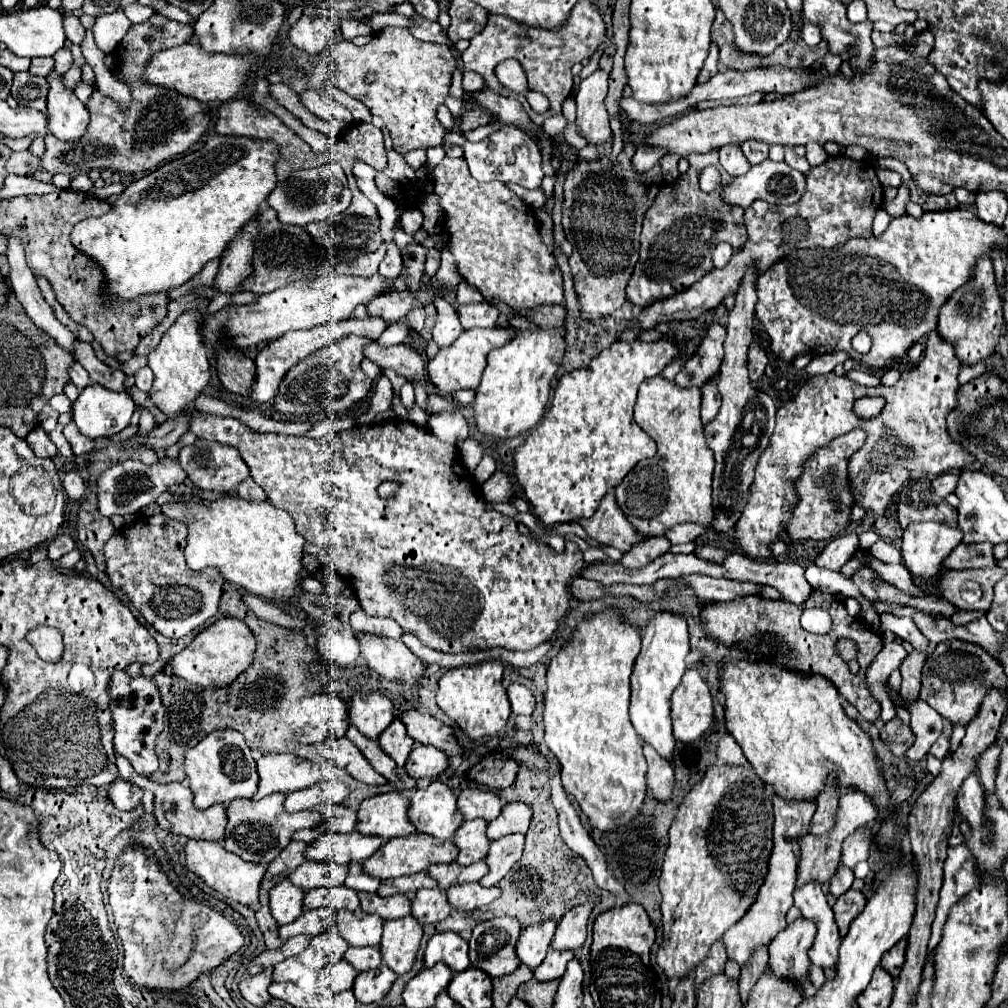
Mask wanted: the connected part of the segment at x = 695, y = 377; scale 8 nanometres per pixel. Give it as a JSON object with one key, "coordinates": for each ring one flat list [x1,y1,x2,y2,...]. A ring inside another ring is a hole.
{"coordinates":[[712,324,698,352,684,364,682,372,676,376,676,384,682,388,696,386,702,388,710,378,718,376,722,362,722,344,726,338,726,330,720,324]]}

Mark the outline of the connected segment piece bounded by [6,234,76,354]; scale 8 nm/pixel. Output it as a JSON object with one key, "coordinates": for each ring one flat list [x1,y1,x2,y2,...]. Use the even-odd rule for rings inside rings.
{"coordinates":[[8,236,8,248,6,248,6,258,8,258,8,264,10,264,10,274,8,274,8,282,10,282,10,286,12,286,12,292,14,292,14,298,24,306,24,310,26,310,26,314,28,314,28,318,40,328,40,330,44,330,52,340,56,340,56,344,62,348,62,350,66,350,66,352,70,352,70,354,74,354,74,342,76,342,76,336,56,318,56,314,54,314,54,310,46,304,46,300,44,300,44,296,40,294,40,290,38,290,38,286,36,286,36,280,34,280,34,274,32,274,32,270,28,268,28,264,26,264,26,258,24,258,24,244,22,244,22,240,18,238,18,236]]}

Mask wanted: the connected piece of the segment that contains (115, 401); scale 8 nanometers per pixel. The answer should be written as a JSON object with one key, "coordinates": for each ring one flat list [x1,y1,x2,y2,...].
{"coordinates":[[100,384,86,386,72,406,78,430,88,438,114,436,122,432,132,418,136,404,124,392,106,390]]}

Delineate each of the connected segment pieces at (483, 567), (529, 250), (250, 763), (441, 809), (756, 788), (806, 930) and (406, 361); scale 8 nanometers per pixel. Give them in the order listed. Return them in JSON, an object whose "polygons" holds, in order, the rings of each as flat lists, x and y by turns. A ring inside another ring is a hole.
{"polygons":[[[192,406,184,408,180,414,182,416,188,414,188,430,192,434,196,434,196,438,220,442,220,444,232,446,240,452,242,460,250,468,252,480,258,486,262,486,262,490,268,494,270,504,276,506,276,508,286,510,294,518,298,534,302,534,304,540,306,540,304,552,318,556,326,566,334,566,334,570,344,580,348,580,348,584,356,590,360,608,368,616,392,618,394,622,398,622,402,626,404,632,414,632,426,646,442,650,442,652,478,652,478,650,488,650,488,648,508,648,508,650,528,652,528,650,540,646,542,642,550,642,550,640,556,638,558,622,560,622,560,618,564,618,568,614,570,602,574,600,574,596,570,592,570,582,576,576,580,576,580,572,584,570,584,564,586,564,578,544,576,542,566,542,564,552,554,552,548,544,520,534,514,518,504,516,504,514,494,512,494,510,488,512,484,508,486,500,480,498,478,492,474,492,472,474,462,468,464,464,460,462,458,448,452,446,452,444,440,442,430,430,426,430,422,426,414,426,412,422,404,422,404,420,388,420,388,422,382,422,382,424,376,424,376,426,350,428,350,430,344,430,342,434,328,434,328,436,312,440,312,438,304,438,304,436,286,436,286,434,274,434,274,432,272,434,258,434,258,432,252,432,250,428,246,428,236,418,222,418,222,416,206,414,206,412,200,412],[384,480,400,482,400,490,396,494,396,500,380,500,378,498,376,488]],[[444,158,434,170,434,192,440,196,440,204,444,208,444,228,450,236,450,248,456,258,456,266,460,276,470,282,474,288,482,292,482,296,490,302,494,298,500,298,514,310,532,310,544,304,562,304,564,292,562,292,562,272,556,266,556,260,548,246,542,244,538,234,538,224,534,218,532,208,522,202,514,192,510,192,500,182,488,182,482,184,472,178,468,164,464,160,452,160]],[[216,730,186,752,186,776,194,792,194,806,206,810,214,804,228,804,236,798,252,798,258,788,256,762,244,736,234,730]],[[432,782,424,790,418,788,410,798,408,816,418,832,426,832,438,840,452,838,454,830,462,824,462,814,458,814,456,808,456,796,442,782]],[[710,766,704,780,684,796,676,820,670,826,670,844,660,876,664,940,658,948,656,964,664,970,666,978,684,980,692,976,696,966,708,956,712,944,750,910,768,874,768,860,774,846,772,828,772,788,748,768]],[[798,918,796,922,788,924,782,934,774,938,774,942,768,946,770,960,768,970,786,980,794,980,794,984,802,990,804,998,816,995,817,989,808,980,808,948,814,942,814,922,806,918]],[[376,342,368,344,364,348,364,354,374,360,382,370,396,370,400,376,404,376,412,384,420,384,426,394,440,394,438,388,430,382,424,358,408,344,396,344,390,348,382,348]]]}

